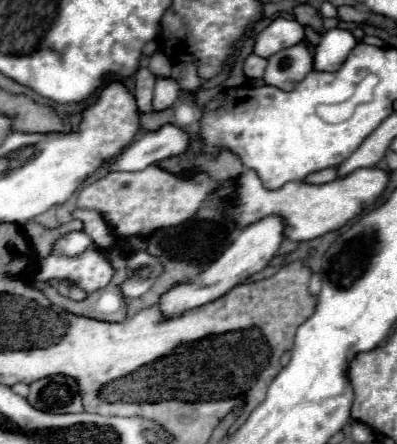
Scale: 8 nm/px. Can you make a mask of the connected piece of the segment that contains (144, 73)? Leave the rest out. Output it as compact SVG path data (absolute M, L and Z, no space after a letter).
M139 69L135 75L135 101L141 113L151 113L151 97L153 97L155 77L149 69Z

